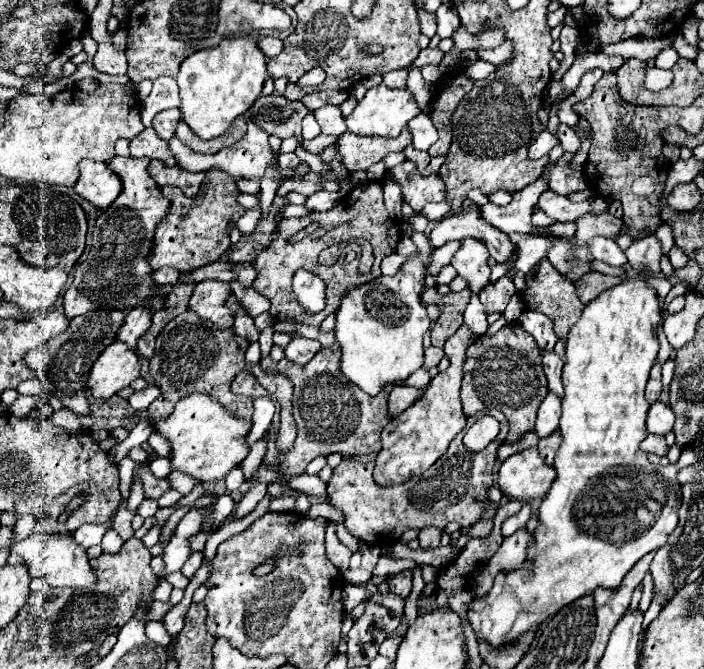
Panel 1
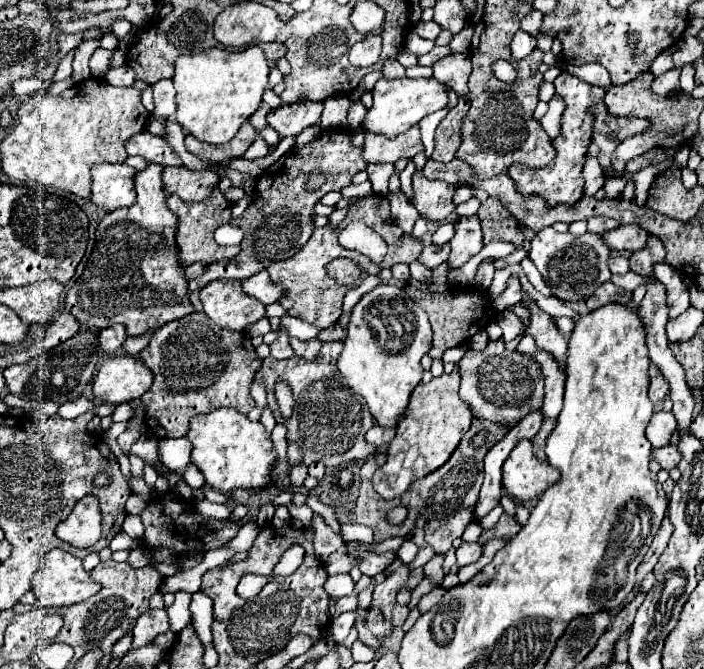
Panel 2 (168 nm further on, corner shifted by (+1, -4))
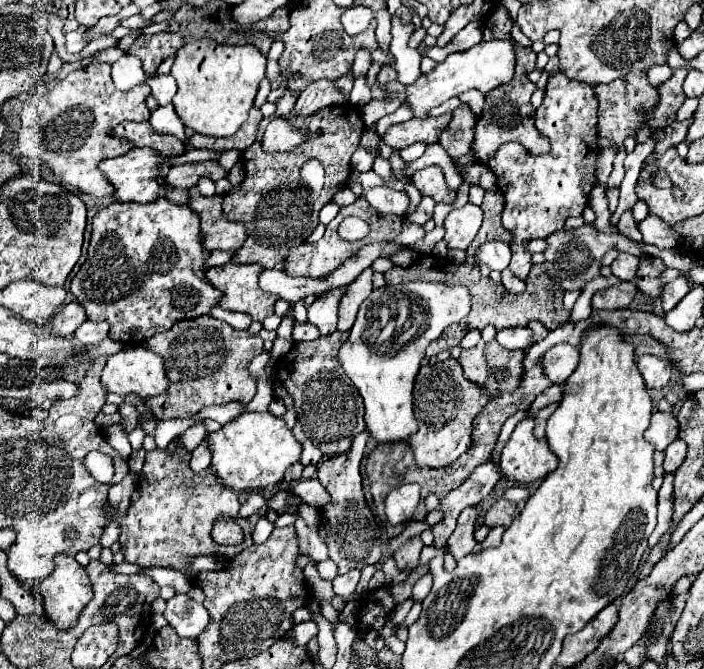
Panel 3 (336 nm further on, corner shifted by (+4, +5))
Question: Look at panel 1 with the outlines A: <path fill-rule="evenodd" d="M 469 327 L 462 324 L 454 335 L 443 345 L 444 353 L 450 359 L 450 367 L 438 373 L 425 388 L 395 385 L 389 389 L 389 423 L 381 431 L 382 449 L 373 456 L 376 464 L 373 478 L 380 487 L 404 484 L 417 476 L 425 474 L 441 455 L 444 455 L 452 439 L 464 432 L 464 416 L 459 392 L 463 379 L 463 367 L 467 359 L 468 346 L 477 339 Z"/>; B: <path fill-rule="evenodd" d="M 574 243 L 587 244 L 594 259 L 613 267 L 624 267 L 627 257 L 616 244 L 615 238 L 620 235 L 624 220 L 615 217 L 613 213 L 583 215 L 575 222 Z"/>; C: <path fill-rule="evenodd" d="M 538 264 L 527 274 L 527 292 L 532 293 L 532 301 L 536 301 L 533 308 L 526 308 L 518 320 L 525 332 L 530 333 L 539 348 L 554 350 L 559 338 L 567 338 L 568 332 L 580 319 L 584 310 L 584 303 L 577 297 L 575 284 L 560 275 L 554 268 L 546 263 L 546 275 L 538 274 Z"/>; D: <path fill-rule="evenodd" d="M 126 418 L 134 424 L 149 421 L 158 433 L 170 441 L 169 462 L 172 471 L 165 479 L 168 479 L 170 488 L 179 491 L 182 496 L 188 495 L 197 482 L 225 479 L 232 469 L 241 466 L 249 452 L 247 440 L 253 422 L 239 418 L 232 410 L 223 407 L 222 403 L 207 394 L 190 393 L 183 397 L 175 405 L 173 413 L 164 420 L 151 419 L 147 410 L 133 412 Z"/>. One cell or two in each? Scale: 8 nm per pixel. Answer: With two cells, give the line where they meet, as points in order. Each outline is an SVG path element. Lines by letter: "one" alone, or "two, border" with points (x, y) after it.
A: two, border (425, 388), (419, 397), (389, 420)
B: two, border (614, 239), (606, 236), (595, 236), (586, 243)
C: two, border (532, 308), (545, 314), (552, 320), (554, 332), (558, 338)
D: two, border (172, 468), (186, 472), (197, 481)

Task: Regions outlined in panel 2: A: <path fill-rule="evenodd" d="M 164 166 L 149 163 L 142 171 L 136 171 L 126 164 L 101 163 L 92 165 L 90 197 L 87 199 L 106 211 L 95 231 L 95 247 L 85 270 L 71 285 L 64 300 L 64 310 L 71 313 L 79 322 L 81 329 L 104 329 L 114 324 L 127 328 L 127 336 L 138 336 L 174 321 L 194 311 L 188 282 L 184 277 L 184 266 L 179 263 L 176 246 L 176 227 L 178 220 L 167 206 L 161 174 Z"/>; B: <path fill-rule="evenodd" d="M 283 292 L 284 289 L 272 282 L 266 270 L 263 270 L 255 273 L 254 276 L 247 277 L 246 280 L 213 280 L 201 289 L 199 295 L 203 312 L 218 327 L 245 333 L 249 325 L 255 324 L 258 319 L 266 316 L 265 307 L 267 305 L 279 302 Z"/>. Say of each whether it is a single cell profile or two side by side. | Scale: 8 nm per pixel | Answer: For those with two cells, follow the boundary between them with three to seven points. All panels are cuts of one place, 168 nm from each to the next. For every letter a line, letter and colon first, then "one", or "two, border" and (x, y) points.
A: two, border (136, 171), (132, 177), (135, 192), (134, 202), (129, 206), (115, 208), (106, 213)
B: two, border (240, 280), (241, 287), (250, 296), (254, 296), (266, 305)

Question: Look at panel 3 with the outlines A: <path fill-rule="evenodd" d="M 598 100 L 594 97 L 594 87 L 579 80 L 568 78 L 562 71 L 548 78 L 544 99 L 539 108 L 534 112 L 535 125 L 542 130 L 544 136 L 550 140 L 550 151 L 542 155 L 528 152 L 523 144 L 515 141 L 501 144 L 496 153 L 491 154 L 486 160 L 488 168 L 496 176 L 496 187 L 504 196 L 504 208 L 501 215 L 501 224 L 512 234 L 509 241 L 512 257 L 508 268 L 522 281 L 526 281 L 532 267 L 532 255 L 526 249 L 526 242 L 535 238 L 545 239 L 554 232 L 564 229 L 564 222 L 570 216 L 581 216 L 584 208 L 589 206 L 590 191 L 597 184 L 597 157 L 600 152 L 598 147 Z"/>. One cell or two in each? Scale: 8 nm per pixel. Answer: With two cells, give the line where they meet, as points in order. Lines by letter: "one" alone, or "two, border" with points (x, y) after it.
A: one

